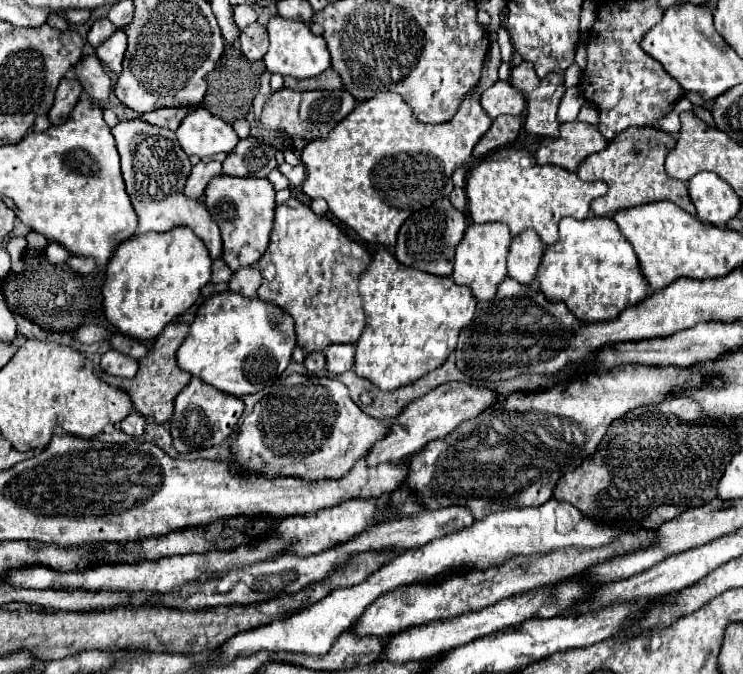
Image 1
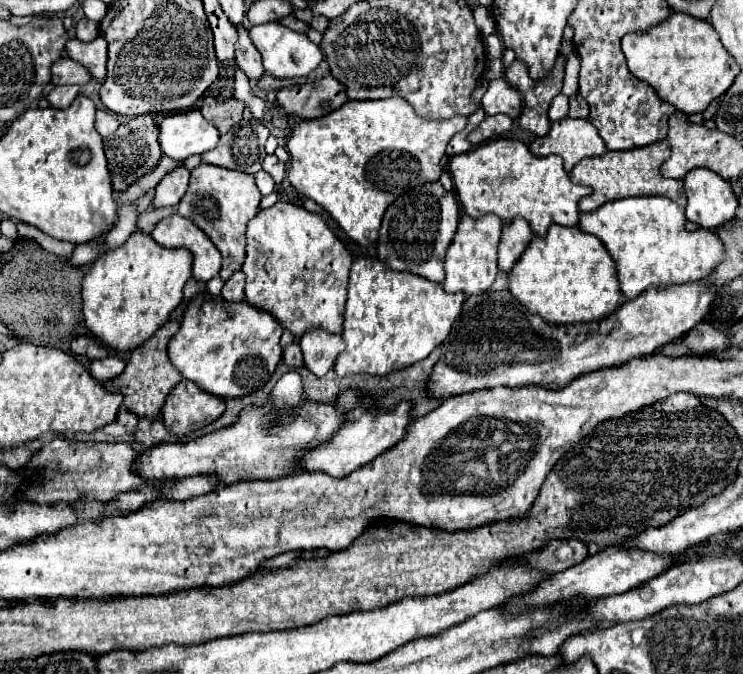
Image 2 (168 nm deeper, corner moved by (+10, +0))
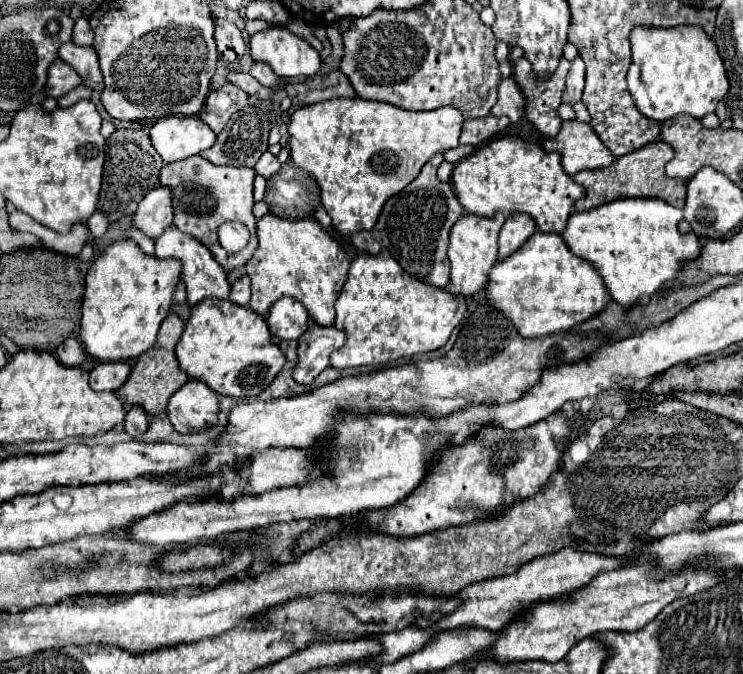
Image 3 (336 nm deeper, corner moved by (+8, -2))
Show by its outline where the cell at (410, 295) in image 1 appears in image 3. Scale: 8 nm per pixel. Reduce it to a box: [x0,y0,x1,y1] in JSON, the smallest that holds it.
[330,251,466,369]

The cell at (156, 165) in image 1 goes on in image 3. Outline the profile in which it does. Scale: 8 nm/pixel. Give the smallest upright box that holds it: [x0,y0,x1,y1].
[156,227,230,305]

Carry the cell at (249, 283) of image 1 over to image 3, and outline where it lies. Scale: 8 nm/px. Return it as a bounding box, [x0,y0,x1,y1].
[230,275,250,305]

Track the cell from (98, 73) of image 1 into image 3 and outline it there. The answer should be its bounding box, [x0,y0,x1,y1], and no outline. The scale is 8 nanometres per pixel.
[46,59,82,99]

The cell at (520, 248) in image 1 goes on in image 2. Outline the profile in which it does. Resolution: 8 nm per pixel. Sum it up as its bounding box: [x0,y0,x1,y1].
[498,217,532,273]

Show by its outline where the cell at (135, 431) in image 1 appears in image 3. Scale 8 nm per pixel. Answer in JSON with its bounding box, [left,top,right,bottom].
[124,405,150,439]

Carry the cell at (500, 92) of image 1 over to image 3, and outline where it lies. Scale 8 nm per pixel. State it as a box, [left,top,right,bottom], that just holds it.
[492,77,526,123]

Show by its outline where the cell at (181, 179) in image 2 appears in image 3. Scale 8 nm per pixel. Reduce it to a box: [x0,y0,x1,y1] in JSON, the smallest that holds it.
[132,185,174,239]

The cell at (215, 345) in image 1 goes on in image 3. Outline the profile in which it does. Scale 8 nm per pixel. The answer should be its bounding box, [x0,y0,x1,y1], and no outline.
[176,299,286,399]

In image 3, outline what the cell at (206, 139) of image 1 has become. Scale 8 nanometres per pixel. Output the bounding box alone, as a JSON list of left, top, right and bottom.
[150,115,216,163]

